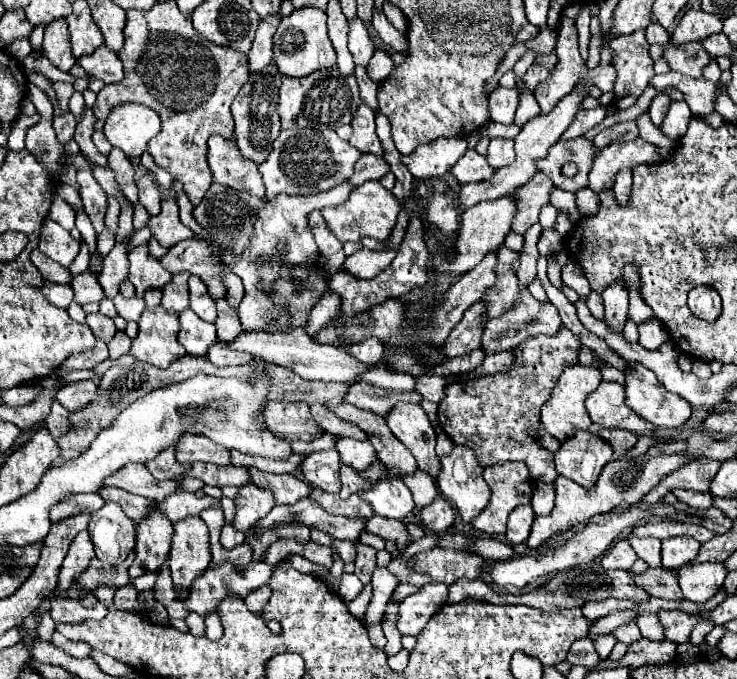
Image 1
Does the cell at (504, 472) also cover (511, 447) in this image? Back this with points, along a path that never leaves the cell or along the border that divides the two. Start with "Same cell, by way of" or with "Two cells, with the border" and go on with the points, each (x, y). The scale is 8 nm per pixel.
Two cells, with the border (484, 468), (498, 465), (499, 463), (506, 463), (507, 461), (525, 462), (536, 484)

